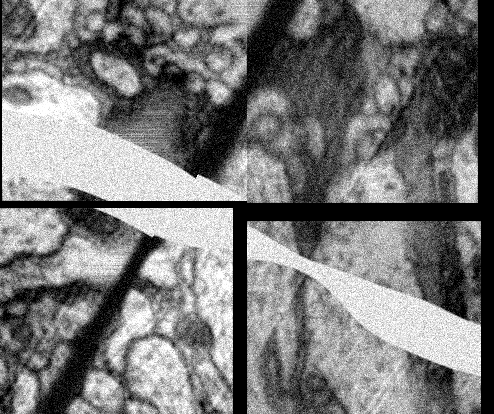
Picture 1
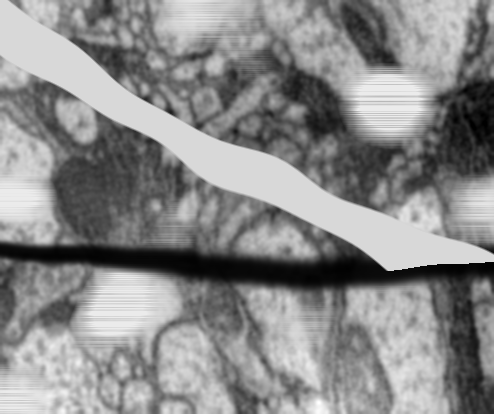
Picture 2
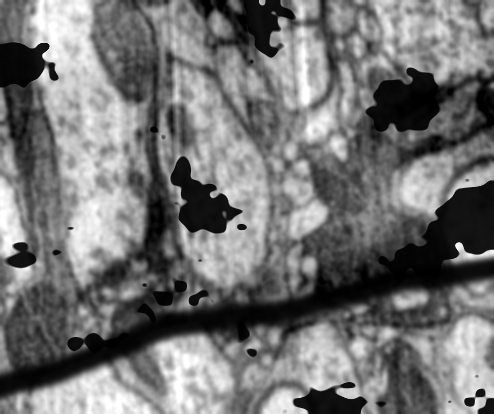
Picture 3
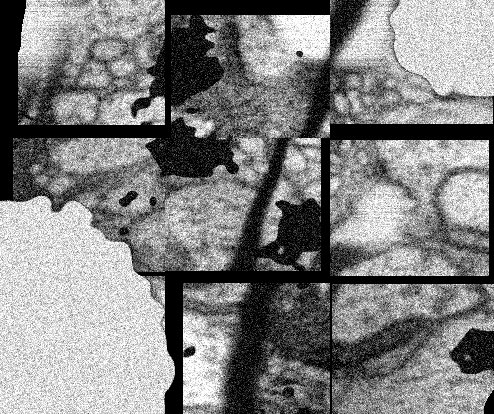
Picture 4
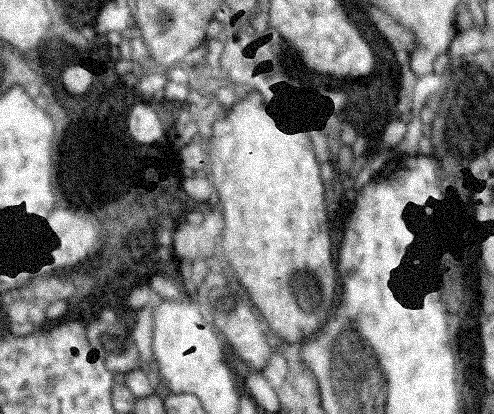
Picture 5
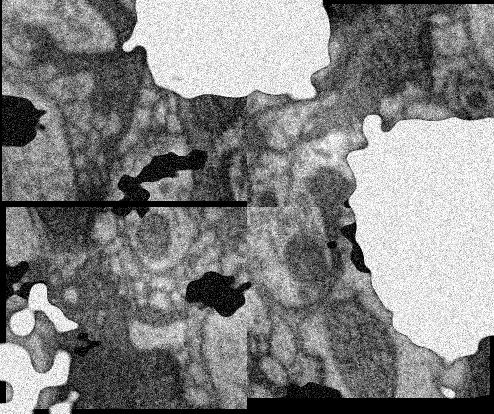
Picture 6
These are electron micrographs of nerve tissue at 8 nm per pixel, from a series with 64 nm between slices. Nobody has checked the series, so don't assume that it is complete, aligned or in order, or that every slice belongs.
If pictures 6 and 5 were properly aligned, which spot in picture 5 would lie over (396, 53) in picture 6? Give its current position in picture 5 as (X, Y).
(145, 247)

